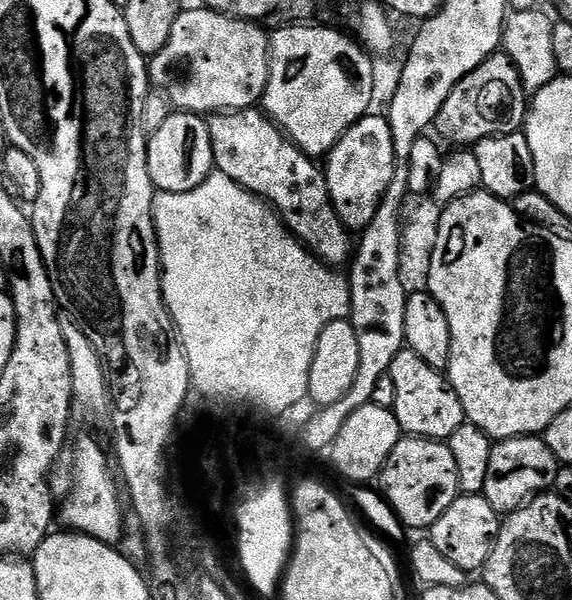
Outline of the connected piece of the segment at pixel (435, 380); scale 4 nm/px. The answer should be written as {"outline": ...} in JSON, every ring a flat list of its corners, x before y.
{"outline":[[408,347,395,355,395,363,391,363,387,374,391,383,395,383,395,403,393,413,399,419,402,434,410,437,426,437,428,441,448,442,461,425,466,424,463,403,459,403,459,395,455,395,448,376,435,367,427,367,415,351]]}

